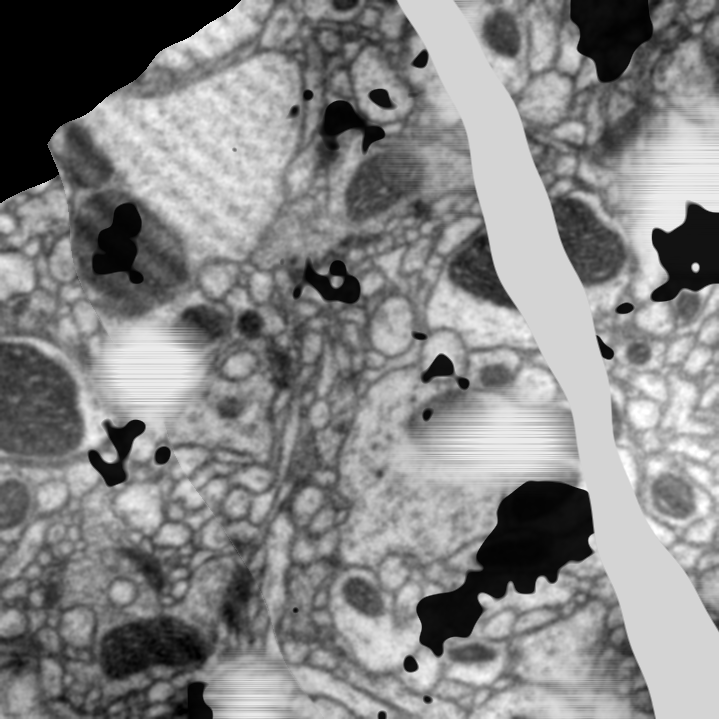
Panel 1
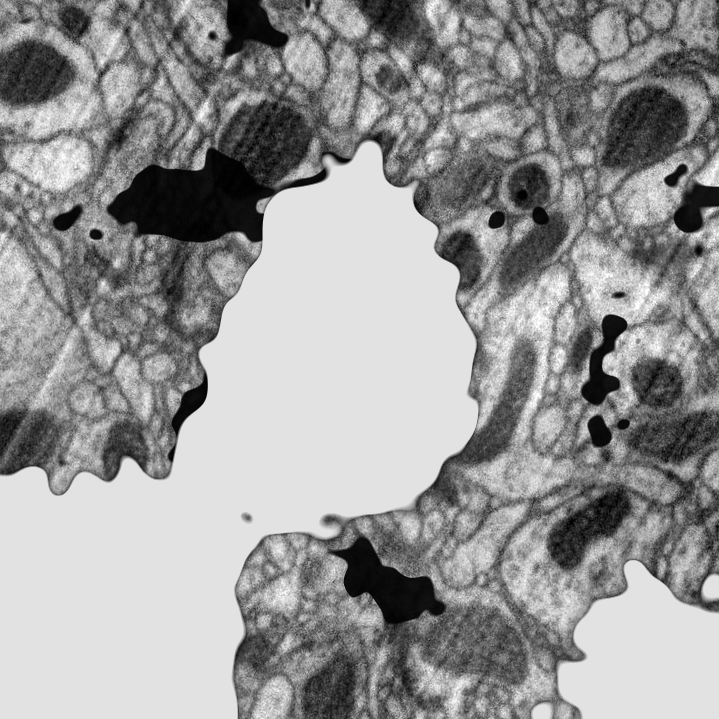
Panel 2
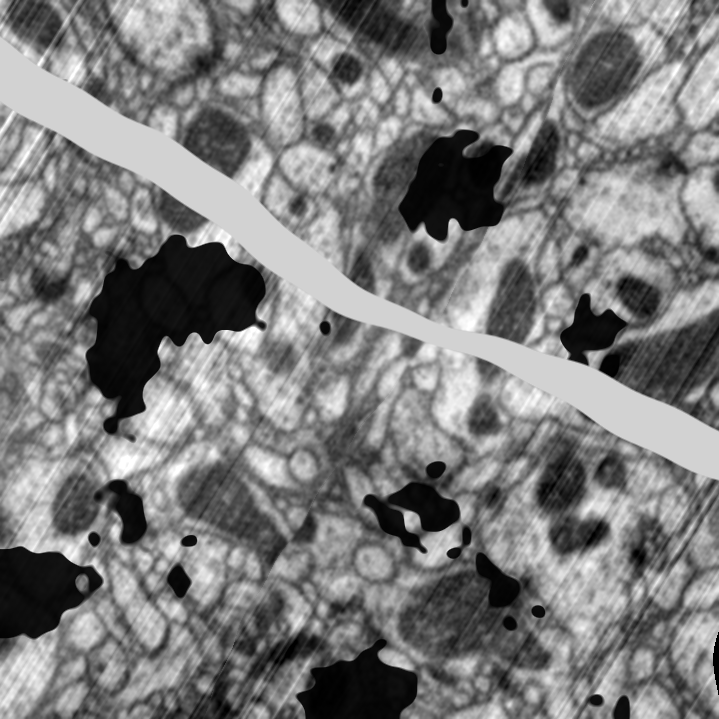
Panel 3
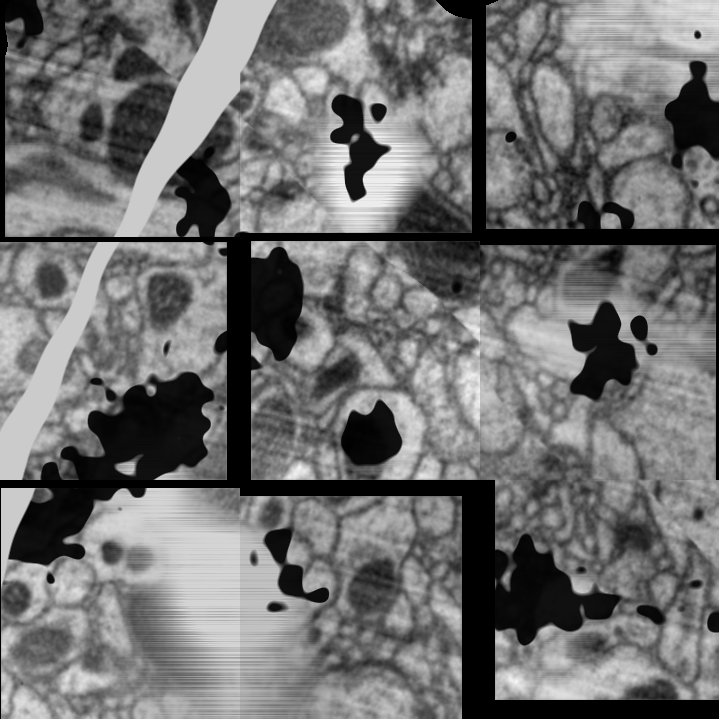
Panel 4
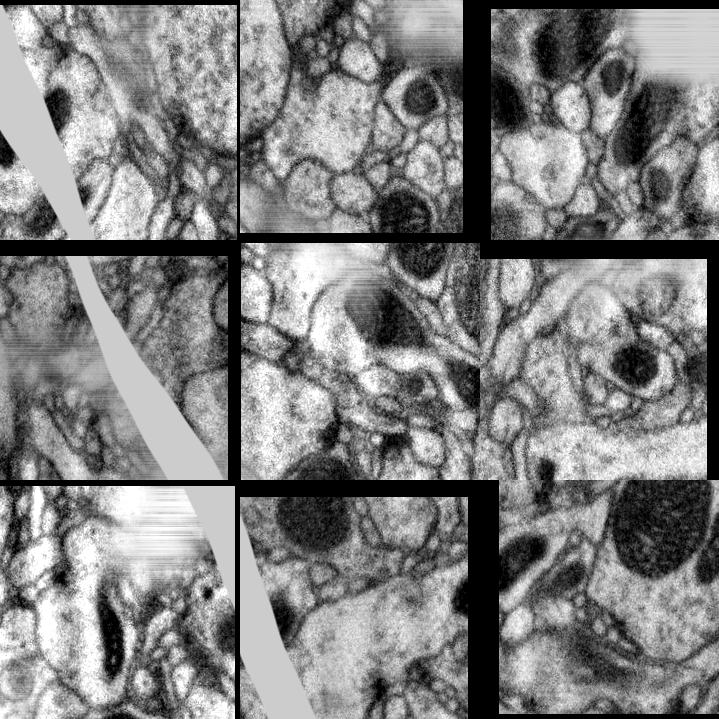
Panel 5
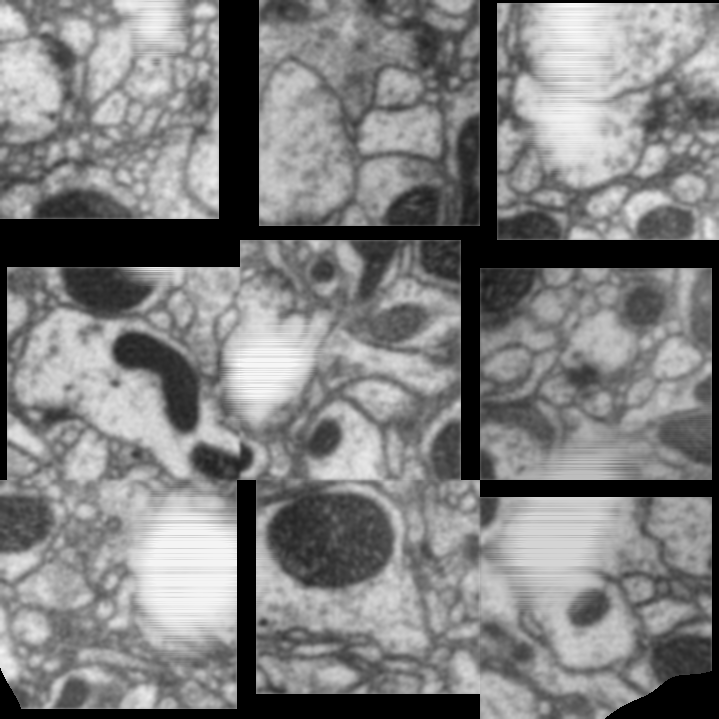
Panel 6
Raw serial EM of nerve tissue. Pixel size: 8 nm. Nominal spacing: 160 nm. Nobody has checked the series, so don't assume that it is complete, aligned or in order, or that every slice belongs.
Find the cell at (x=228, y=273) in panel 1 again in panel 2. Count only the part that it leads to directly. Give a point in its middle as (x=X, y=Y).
(x=87, y=398)

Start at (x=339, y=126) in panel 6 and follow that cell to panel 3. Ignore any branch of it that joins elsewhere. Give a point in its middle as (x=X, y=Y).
(x=156, y=410)

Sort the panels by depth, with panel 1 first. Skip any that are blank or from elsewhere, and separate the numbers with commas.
1, 2, 3, 4, 5, 6

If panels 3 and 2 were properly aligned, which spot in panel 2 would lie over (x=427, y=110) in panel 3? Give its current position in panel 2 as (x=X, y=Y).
(x=475, y=130)

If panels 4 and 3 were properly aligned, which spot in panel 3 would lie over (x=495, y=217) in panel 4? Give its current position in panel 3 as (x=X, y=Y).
(x=179, y=531)

